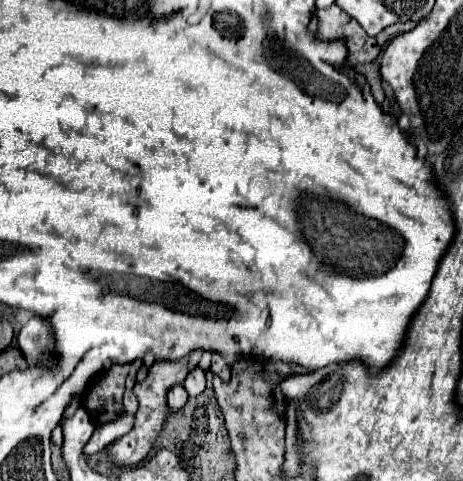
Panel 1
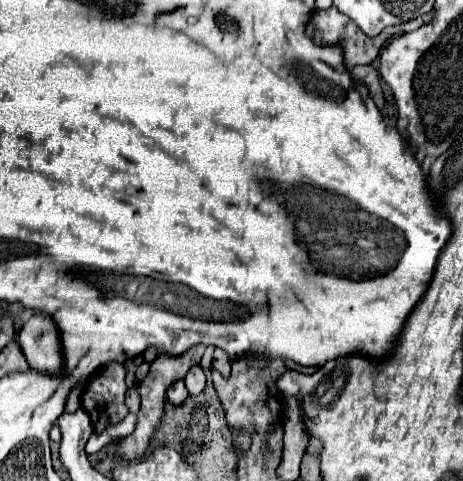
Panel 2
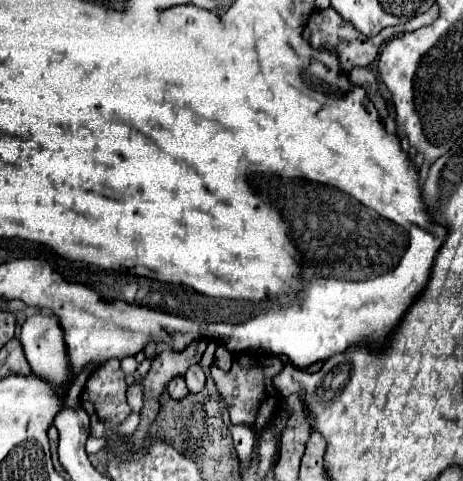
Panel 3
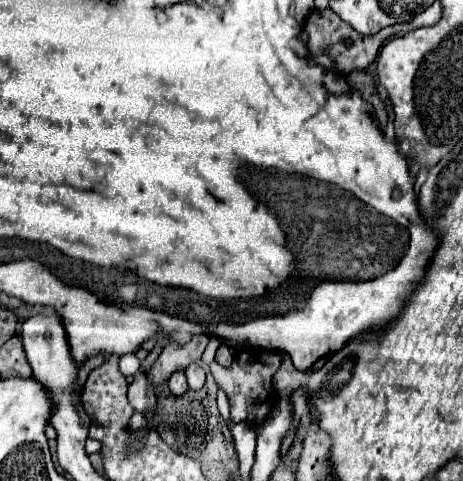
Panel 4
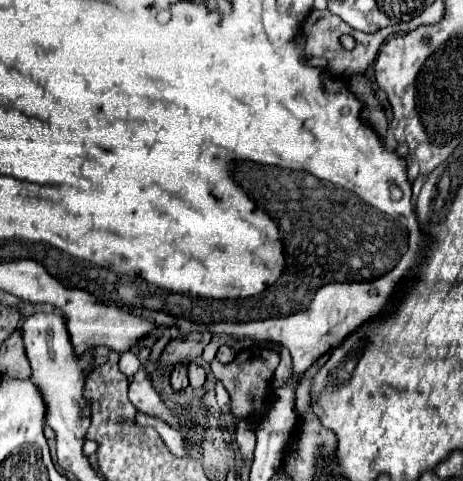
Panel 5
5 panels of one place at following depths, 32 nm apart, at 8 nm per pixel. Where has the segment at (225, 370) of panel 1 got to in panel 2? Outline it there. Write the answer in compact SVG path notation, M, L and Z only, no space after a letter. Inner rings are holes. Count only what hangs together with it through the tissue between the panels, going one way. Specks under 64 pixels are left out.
M220 348L214 350L214 362L212 362L212 368L216 368L220 374L228 376L228 372L230 372L230 358L228 358L228 354L226 354L224 350L220 350Z

